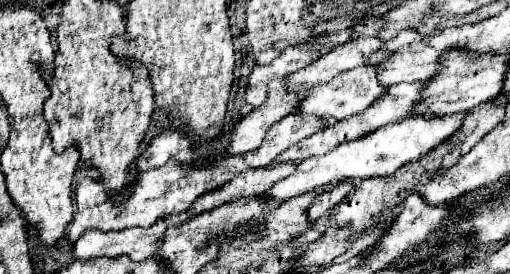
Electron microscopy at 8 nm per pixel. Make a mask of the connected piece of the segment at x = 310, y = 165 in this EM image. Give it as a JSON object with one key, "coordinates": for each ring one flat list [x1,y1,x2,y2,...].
{"coordinates":[[456,112,456,114,428,114,428,116,406,116,402,122,384,126,364,138,344,142,338,148,326,152,324,156,312,156,304,162,298,164,298,170,293,174,278,181,270,188,265,196,271,196,274,204,290,199,292,197,312,192,328,182,336,180,346,180,346,178,376,178,376,176,388,176,400,170,400,166,408,162,418,162,422,156,428,154,428,150,438,148,444,144,444,140,452,138,462,126,464,126,466,112]]}

